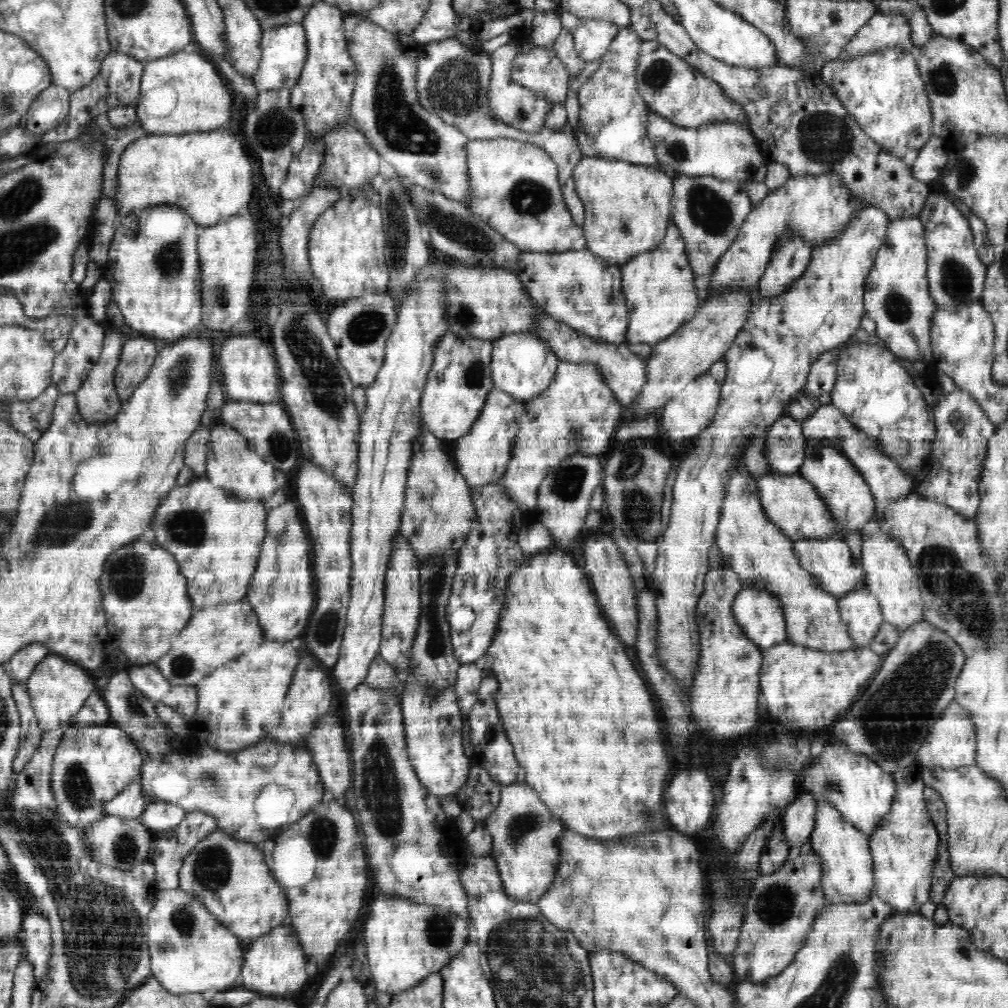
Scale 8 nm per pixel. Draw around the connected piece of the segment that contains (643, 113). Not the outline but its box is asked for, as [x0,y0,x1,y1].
[573,27,659,169]

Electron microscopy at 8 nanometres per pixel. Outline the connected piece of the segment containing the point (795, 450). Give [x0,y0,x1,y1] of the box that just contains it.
[764,414,807,475]

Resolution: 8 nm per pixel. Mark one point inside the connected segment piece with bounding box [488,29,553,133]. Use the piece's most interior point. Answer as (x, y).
(511, 103)

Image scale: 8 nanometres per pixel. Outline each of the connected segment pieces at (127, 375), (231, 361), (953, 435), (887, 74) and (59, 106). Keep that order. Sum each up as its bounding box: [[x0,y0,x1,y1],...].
[[114,336,160,403],[216,336,281,403],[914,388,997,519],[818,48,932,158],[20,85,71,136]]

